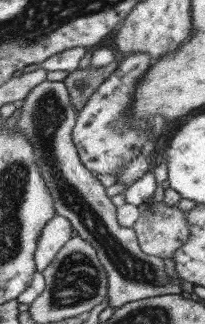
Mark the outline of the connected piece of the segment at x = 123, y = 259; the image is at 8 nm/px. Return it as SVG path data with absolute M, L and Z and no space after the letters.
M47 78L36 85L22 100L18 128L33 148L39 173L54 198L57 214L66 217L77 235L95 249L108 275L108 295L111 308L121 308L130 301L167 294L181 294L181 286L171 284L163 259L145 255L138 244L135 230L119 225L117 207L105 192L105 186L80 160L72 140L76 110L62 81Z

